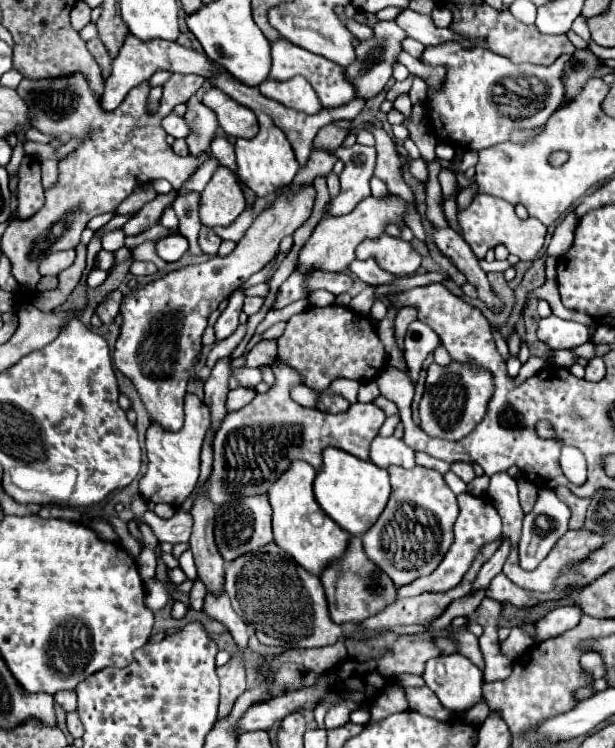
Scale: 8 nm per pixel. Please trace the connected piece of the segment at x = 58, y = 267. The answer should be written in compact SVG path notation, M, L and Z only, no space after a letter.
M75 249L51 253L49 257L45 257L45 261L39 263L39 273L41 275L59 275L63 269L67 269L73 263L73 259L75 259Z

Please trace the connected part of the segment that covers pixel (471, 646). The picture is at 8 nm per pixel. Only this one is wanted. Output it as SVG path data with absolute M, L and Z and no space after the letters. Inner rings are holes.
M457 629L457 631L451 631L451 635L457 639L459 643L459 653L465 655L467 659L471 659L481 671L485 667L485 663L481 661L481 651L479 651L479 643L477 643L477 637L473 633L469 633L467 629Z

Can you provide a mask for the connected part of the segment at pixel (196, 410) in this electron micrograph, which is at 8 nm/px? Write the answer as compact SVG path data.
M185 395L185 425L179 431L161 435L161 427L157 423L149 425L145 439L149 469L139 481L139 493L143 495L145 501L169 503L173 507L179 507L185 501L185 497L195 489L199 477L201 443L209 425L211 425L211 413L197 395Z

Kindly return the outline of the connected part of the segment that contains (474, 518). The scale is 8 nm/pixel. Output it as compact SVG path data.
M465 491L465 493L457 495L457 501L459 501L459 517L455 523L455 543L451 545L451 549L443 557L441 565L431 575L399 587L399 597L413 597L413 595L419 595L425 591L447 591L447 589L457 587L459 581L463 579L463 575L467 573L469 563L473 563L477 549L481 549L481 547L485 547L501 537L501 533L503 533L501 517L499 517L495 505L487 497L475 497L475 495Z

